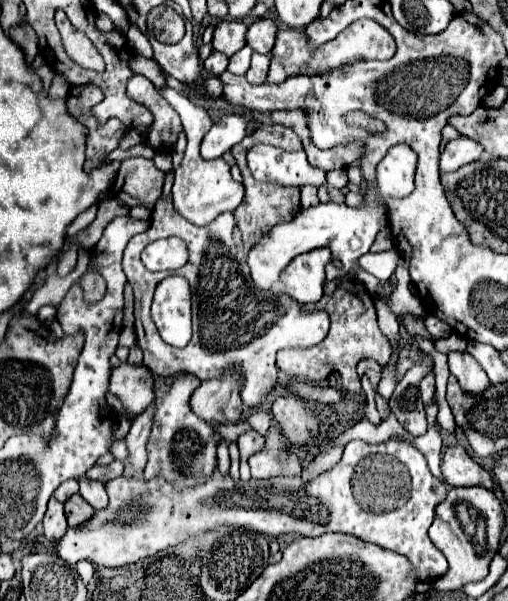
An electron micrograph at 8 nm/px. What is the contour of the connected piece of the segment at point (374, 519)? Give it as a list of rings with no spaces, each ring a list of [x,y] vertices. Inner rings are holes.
[[[390,439],[388,443],[380,443],[380,445],[350,441],[344,447],[342,459],[332,469],[320,473],[316,479],[306,481],[306,483],[302,481],[302,473],[294,477],[278,475],[266,481],[258,481],[258,479],[234,481],[230,473],[222,475],[220,469],[216,467],[208,481],[194,487],[184,487],[180,491],[164,477],[154,477],[146,481],[146,479],[136,479],[136,477],[130,479],[124,475],[108,481],[106,489],[110,495],[108,507],[96,511],[92,519],[88,519],[80,527],[70,527],[66,535],[56,541],[56,555],[62,557],[64,561],[78,563],[86,559],[104,567],[122,567],[128,563],[136,563],[144,557],[152,557],[158,551],[164,551],[178,543],[184,543],[204,531],[228,525],[234,529],[248,527],[272,537],[278,537],[284,533],[300,533],[306,537],[318,537],[330,531],[350,533],[370,543],[376,543],[384,549],[392,549],[400,555],[406,555],[416,567],[416,573],[420,575],[422,581],[434,581],[448,571],[446,557],[428,539],[428,527],[432,525],[434,509],[438,503],[444,501],[444,495],[448,493],[448,489],[442,481],[438,479],[432,481],[432,473],[428,471],[424,455],[416,451],[410,443],[404,443],[398,439]],[[354,469],[356,469],[356,493],[352,491]]]

